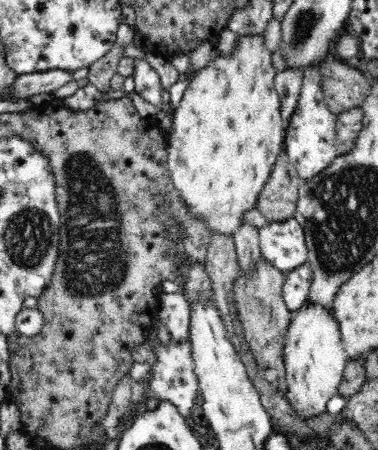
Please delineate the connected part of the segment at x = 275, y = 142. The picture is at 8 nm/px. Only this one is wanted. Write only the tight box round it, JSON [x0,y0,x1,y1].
[167,31,285,236]

